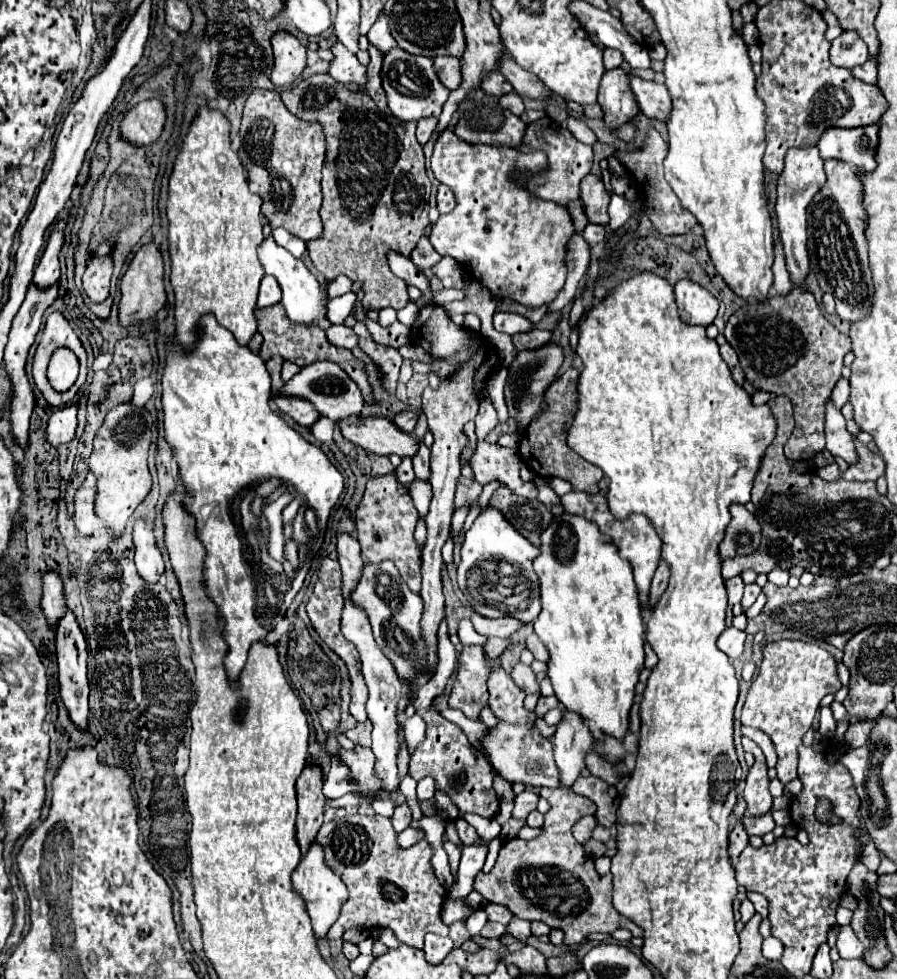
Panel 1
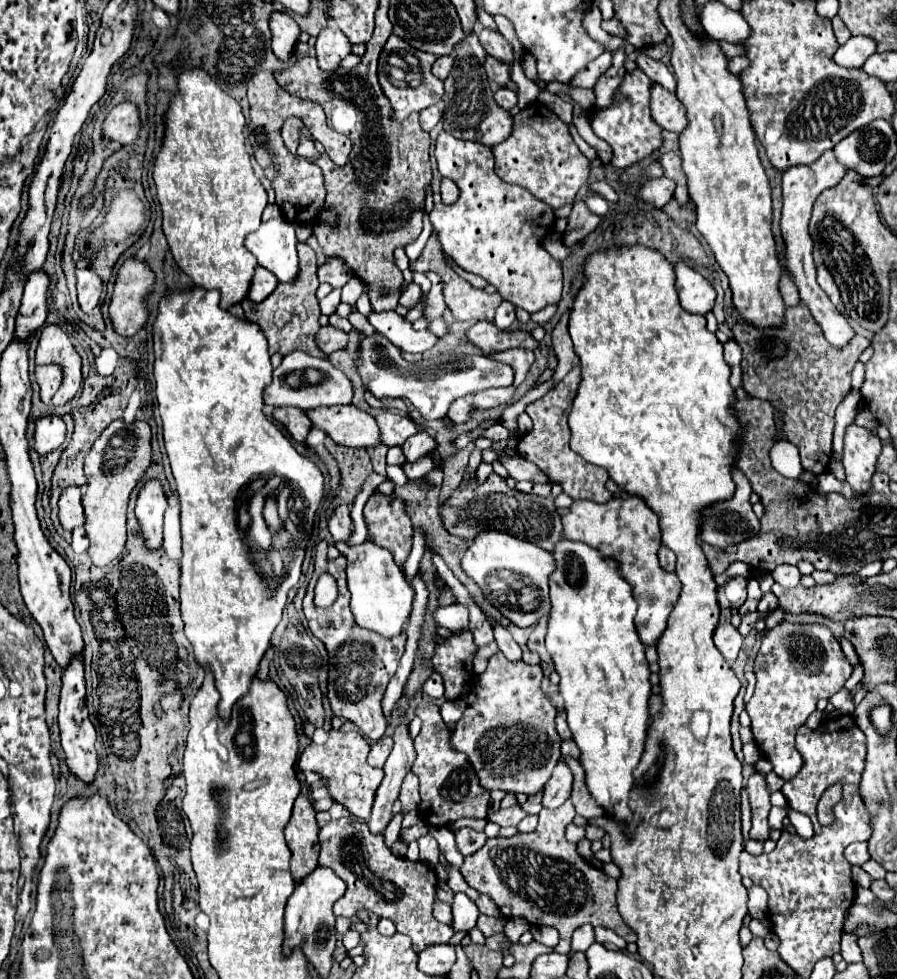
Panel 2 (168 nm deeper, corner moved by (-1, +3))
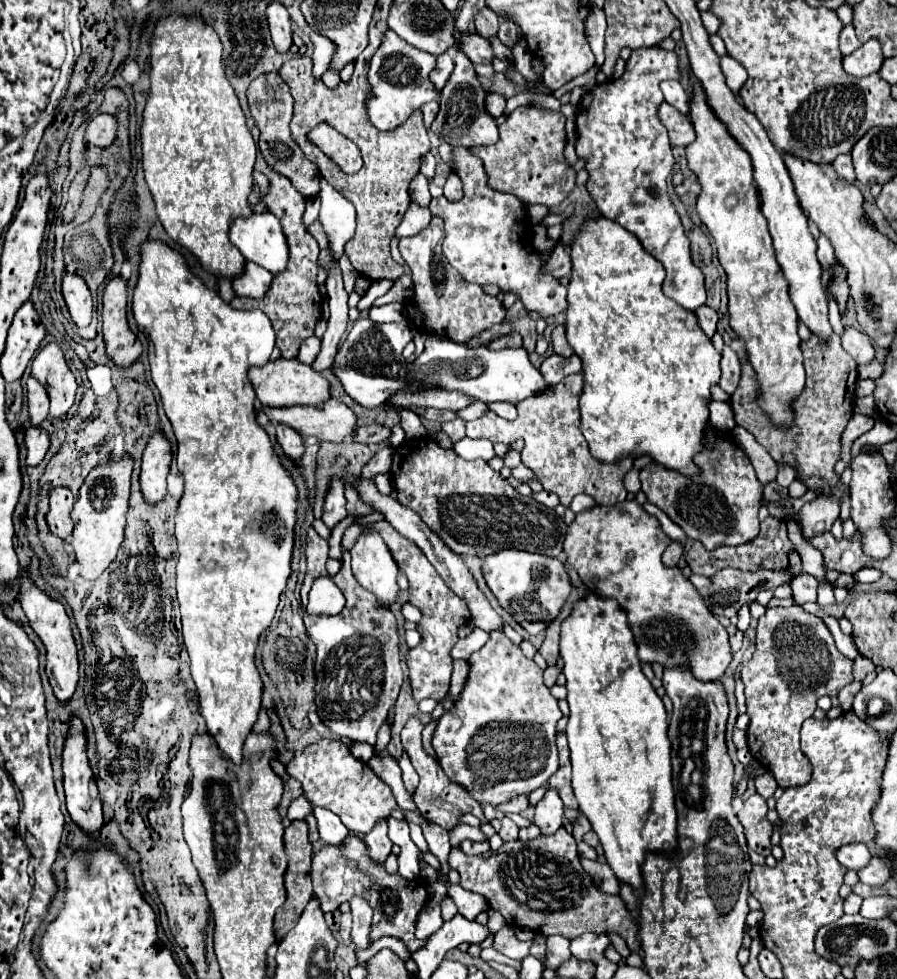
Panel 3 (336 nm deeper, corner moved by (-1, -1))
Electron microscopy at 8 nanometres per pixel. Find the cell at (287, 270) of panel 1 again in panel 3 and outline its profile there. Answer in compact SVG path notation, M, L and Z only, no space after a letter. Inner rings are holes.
M271 211L233 219L229 241L241 251L247 261L257 263L271 273L287 269L287 241L279 219Z

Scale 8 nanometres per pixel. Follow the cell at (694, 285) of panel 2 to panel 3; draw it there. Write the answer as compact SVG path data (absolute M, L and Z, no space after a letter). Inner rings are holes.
M643 47L635 49L625 65L625 73L619 79L607 79L601 85L595 85L589 89L581 103L577 105L577 119L575 119L575 131L577 131L577 143L575 151L577 157L585 161L583 169L589 173L589 179L585 183L591 199L595 201L597 209L603 217L623 225L627 231L631 231L651 253L655 259L659 259L665 269L667 277L663 283L663 293L683 305L689 311L695 311L697 307L705 305L705 279L699 267L691 261L691 249L689 239L685 235L683 223L679 219L679 213L673 207L673 201L667 191L667 177L673 173L675 157L671 153L667 129L661 123L657 109L663 103L663 93L659 83L665 79L681 79L679 73L679 57L675 51L665 51L659 47Z

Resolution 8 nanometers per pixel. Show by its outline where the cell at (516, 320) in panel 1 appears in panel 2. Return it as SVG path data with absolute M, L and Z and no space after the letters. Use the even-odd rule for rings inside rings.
M503 301L499 307L497 307L497 315L495 315L495 325L505 331L511 327L511 323L515 321L515 307L509 303L509 301Z

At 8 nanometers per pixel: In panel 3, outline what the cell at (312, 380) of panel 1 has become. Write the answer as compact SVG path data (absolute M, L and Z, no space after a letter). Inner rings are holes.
M275 359L267 361L267 365L251 367L247 373L257 399L263 405L319 405L321 401L327 401L329 395L329 383L307 365L299 363L297 359Z

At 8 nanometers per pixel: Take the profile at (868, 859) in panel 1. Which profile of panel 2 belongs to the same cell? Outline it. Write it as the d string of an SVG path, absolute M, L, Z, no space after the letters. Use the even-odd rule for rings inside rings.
M851 843L847 849L845 849L845 857L851 865L863 865L871 859L869 851L867 851L867 843Z

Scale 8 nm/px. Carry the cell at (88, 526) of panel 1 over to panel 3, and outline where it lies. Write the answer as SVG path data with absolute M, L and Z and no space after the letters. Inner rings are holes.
M63 487L51 489L47 525L53 535L61 539L67 539L71 535L71 517L69 517L71 509L73 509L73 493Z

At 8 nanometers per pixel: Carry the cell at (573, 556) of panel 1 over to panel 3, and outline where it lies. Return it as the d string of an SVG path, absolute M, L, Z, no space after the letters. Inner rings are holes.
M589 593L585 599L575 601L575 609L573 613L563 621L561 625L561 655L563 655L563 673L567 677L567 701L569 701L569 723L567 723L567 739L569 739L569 749L571 749L571 765L573 765L573 777L571 777L571 787L573 793L577 797L579 803L579 811L591 821L593 831L599 835L599 841L603 845L605 851L605 859L609 863L609 867L613 869L615 877L621 883L631 885L635 891L639 891L639 895L643 895L645 883L643 883L643 875L641 875L641 865L645 861L647 853L675 853L677 851L677 809L675 809L675 793L673 793L673 783L671 783L671 743L667 737L667 713L663 707L661 697L655 693L653 685L649 683L649 679L643 675L641 671L641 661L637 657L637 649L635 649L635 641L631 637L631 629L627 629L627 619L625 613L619 609L619 605L615 605L615 601L607 599L599 599L595 597L595 593Z

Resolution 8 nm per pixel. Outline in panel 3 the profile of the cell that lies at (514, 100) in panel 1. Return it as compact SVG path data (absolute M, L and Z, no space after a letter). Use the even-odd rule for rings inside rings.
M487 93L485 97L485 109L491 117L501 117L503 115L503 109L505 109L505 97L497 95L497 93Z

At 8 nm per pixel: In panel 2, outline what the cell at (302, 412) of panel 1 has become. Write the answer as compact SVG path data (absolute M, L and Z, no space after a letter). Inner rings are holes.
M277 407L275 413L273 413L273 417L275 417L277 421L281 421L297 441L305 441L307 433L309 433L311 427L313 427L313 425L311 425L311 419L309 419L307 413L301 411L301 409Z

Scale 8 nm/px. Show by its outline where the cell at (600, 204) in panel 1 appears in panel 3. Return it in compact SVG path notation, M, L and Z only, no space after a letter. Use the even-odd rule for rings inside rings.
M561 243L553 249L549 261L543 265L543 273L551 273L557 279L567 277L571 273L571 259L569 259L569 255Z

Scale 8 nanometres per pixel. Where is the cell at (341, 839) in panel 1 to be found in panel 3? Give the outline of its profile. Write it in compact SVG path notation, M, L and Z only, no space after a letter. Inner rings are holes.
M349 837L343 847L327 845L319 853L313 855L311 879L315 887L315 897L321 903L321 911L335 911L343 901L349 901L353 895L365 895L375 911L371 925L371 941L379 937L397 937L405 943L409 951L419 949L423 941L415 937L415 919L421 913L425 901L429 899L427 883L423 881L407 881L401 875L389 875L383 865L371 865L367 857L367 847L361 839Z

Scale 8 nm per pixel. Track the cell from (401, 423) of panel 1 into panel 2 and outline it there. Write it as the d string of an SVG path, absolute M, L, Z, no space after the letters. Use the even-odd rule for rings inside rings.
M383 411L375 419L379 421L379 427L383 433L383 443L389 447L403 445L411 435L417 433L415 423L405 415L395 415L391 411Z

